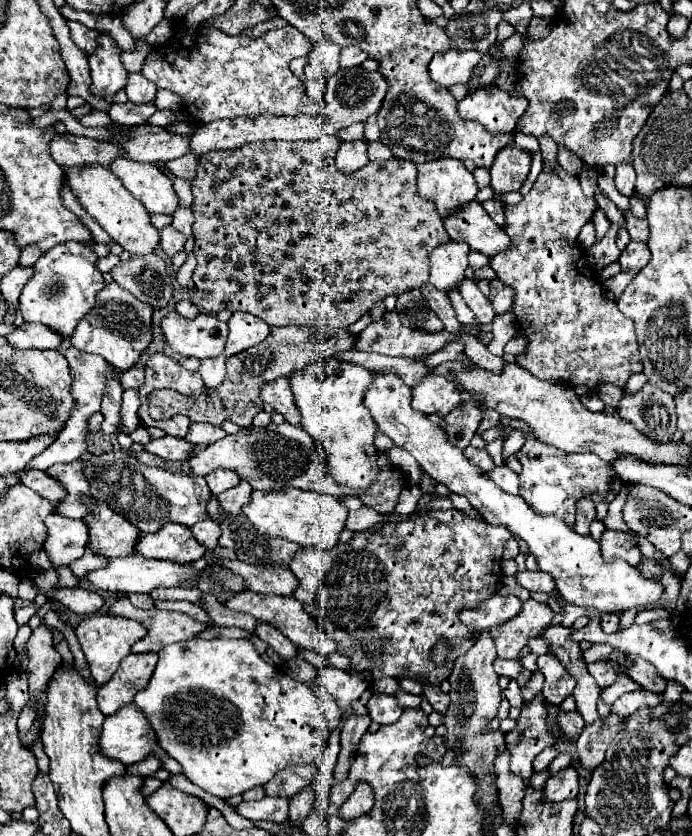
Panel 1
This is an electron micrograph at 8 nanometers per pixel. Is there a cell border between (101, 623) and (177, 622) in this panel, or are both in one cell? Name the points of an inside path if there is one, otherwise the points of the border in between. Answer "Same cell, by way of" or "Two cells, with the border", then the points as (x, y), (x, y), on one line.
Two cells, with the border (108, 614), (137, 620), (148, 629), (146, 636), (133, 645), (132, 652)

